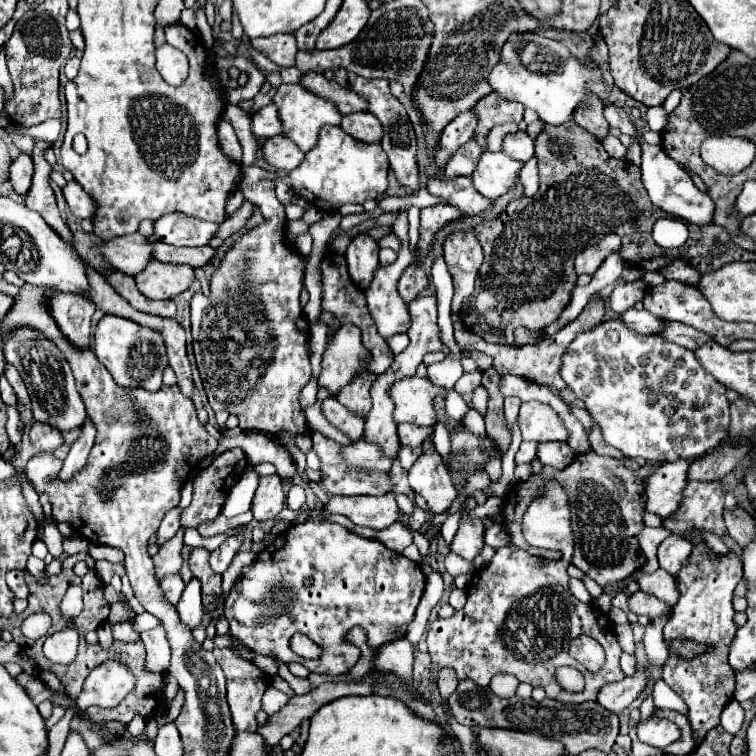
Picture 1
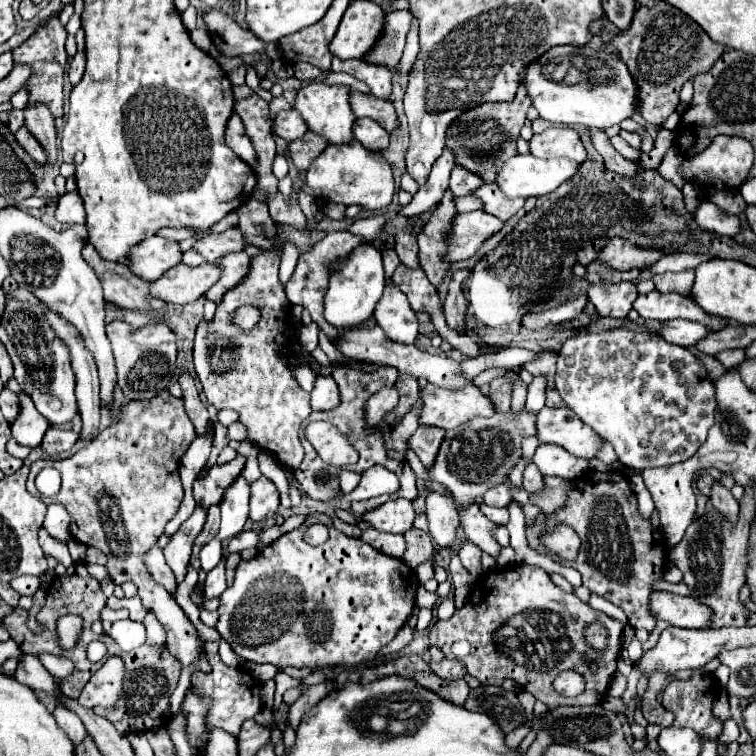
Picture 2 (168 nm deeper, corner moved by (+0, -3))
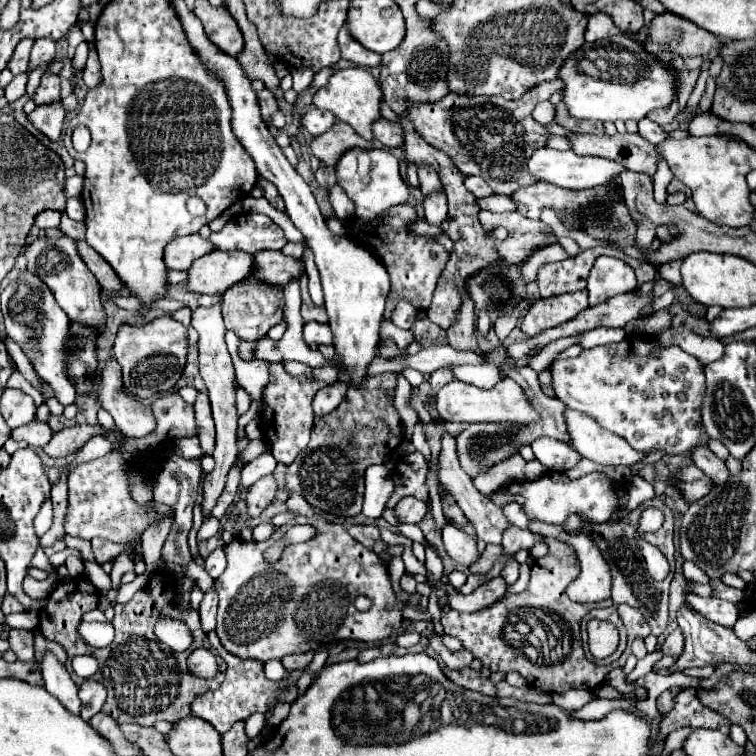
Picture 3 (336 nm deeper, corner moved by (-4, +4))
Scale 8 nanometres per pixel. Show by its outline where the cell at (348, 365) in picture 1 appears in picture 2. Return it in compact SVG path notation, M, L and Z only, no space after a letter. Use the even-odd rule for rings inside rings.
M319 376L311 392L313 410L333 410L339 406L339 388L331 376Z

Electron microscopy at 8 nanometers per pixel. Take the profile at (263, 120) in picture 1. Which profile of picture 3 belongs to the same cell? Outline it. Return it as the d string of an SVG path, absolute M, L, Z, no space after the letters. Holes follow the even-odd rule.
M309 107L309 111L301 117L301 127L307 129L311 135L321 135L325 133L333 123L335 123L335 115L329 111L321 111L317 107Z

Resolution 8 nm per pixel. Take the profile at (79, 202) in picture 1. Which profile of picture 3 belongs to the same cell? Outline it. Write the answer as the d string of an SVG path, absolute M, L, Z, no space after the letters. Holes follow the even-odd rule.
M43 211L43 215L39 215L39 219L35 219L35 225L41 229L49 229L49 227L57 227L59 221L61 221L59 211Z

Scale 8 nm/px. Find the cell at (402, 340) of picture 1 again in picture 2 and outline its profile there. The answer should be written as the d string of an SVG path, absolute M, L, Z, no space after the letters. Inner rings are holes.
M375 326L371 330L351 330L351 332L343 332L339 334L337 338L331 338L331 342L335 344L335 348L355 360L355 362L375 362L375 364L387 364L387 366L395 366L401 374L411 374L416 378L425 378L427 382L435 384L435 386L441 386L441 388L449 388L449 390L461 390L465 388L467 384L473 384L473 380L467 380L463 376L463 370L461 370L461 364L443 356L443 354L429 354L427 352L421 352L417 346L407 346L407 344L399 344L399 342L393 342L385 336L385 332Z

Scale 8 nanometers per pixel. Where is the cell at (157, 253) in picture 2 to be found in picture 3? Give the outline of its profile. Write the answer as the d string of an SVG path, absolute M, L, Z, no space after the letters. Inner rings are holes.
M199 233L183 235L183 237L175 237L167 243L167 249L163 253L163 261L165 261L167 269L187 271L197 257L201 257L213 249L215 247L211 245L211 241L203 239Z

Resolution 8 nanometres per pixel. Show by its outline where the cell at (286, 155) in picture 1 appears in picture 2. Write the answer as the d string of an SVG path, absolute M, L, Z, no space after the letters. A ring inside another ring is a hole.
M307 132L307 136L293 140L289 144L289 152L291 152L291 160L297 166L299 172L307 172L311 162L329 146L329 142L313 132Z

